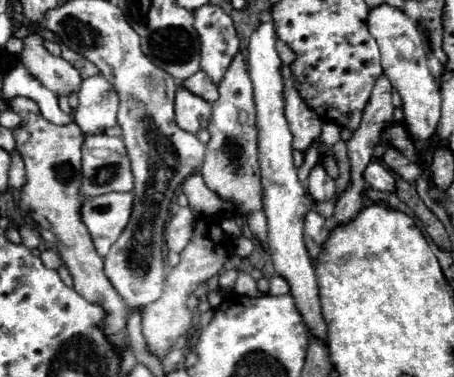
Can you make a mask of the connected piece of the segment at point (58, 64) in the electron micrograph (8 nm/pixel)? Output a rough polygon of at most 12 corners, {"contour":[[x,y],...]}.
{"contour":[[39,31],[23,39],[19,59],[57,95],[79,91],[83,79],[45,49]]}

